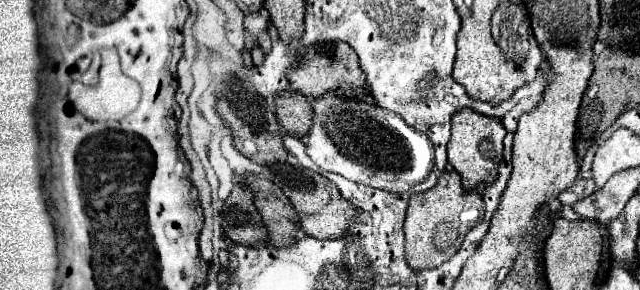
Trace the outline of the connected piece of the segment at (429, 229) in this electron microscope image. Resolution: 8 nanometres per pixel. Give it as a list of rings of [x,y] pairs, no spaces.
[[[444,171],[438,179],[438,185],[426,193],[418,193],[410,197],[408,215],[404,221],[406,235],[406,261],[412,271],[432,269],[442,265],[462,245],[464,235],[472,229],[472,225],[480,223],[484,217],[484,203],[476,191],[466,193],[460,183],[460,175],[456,171]]]

